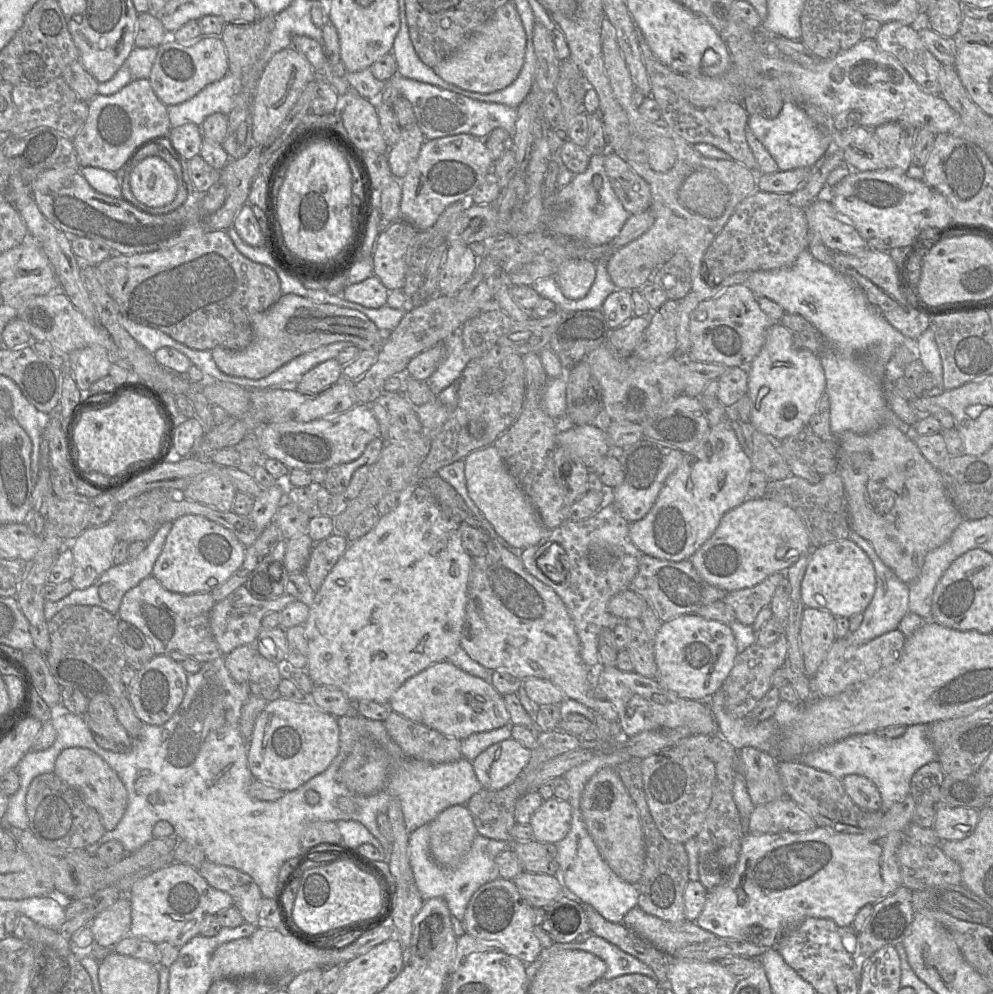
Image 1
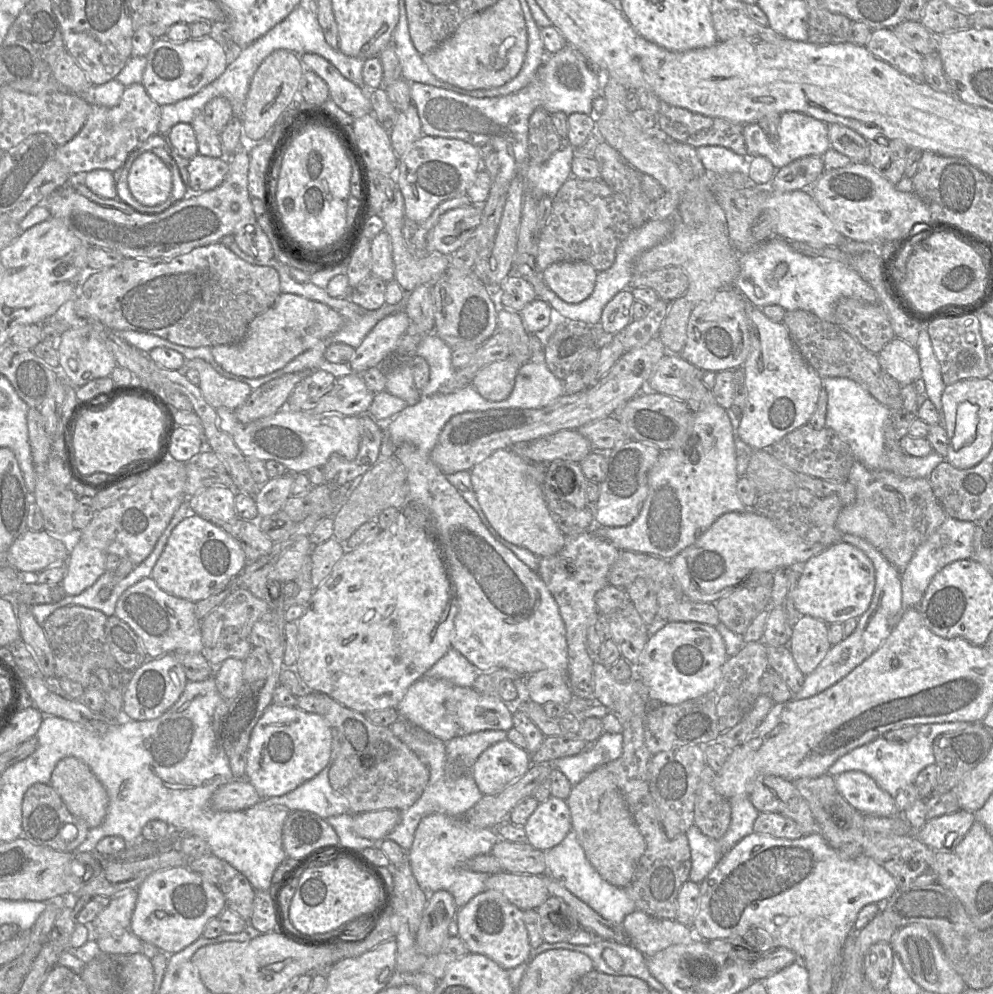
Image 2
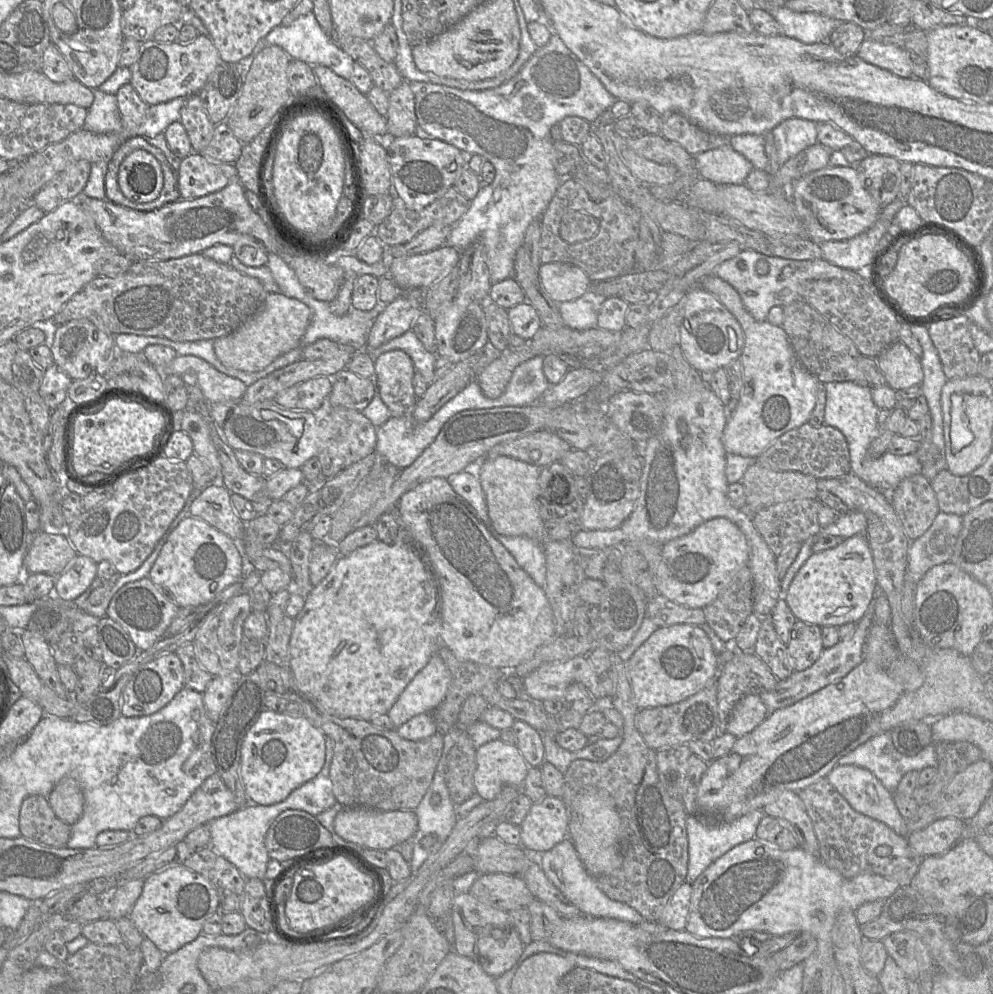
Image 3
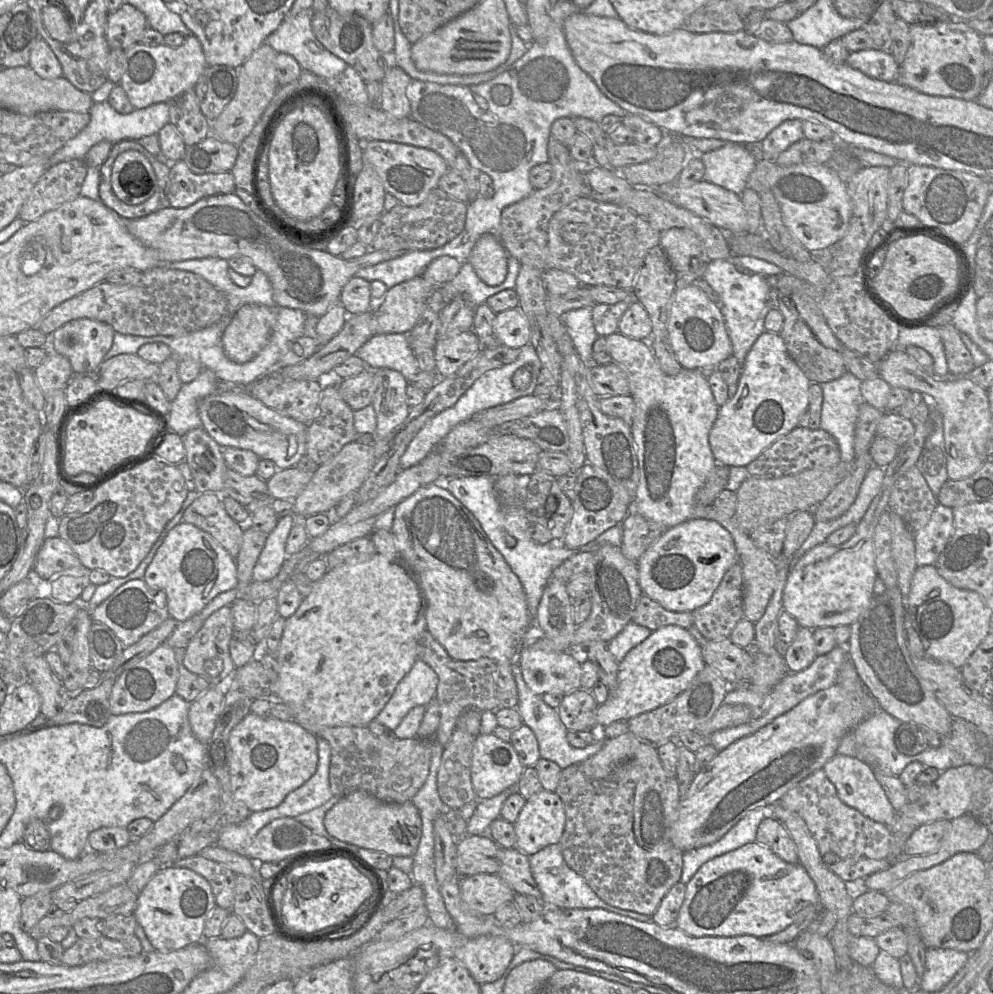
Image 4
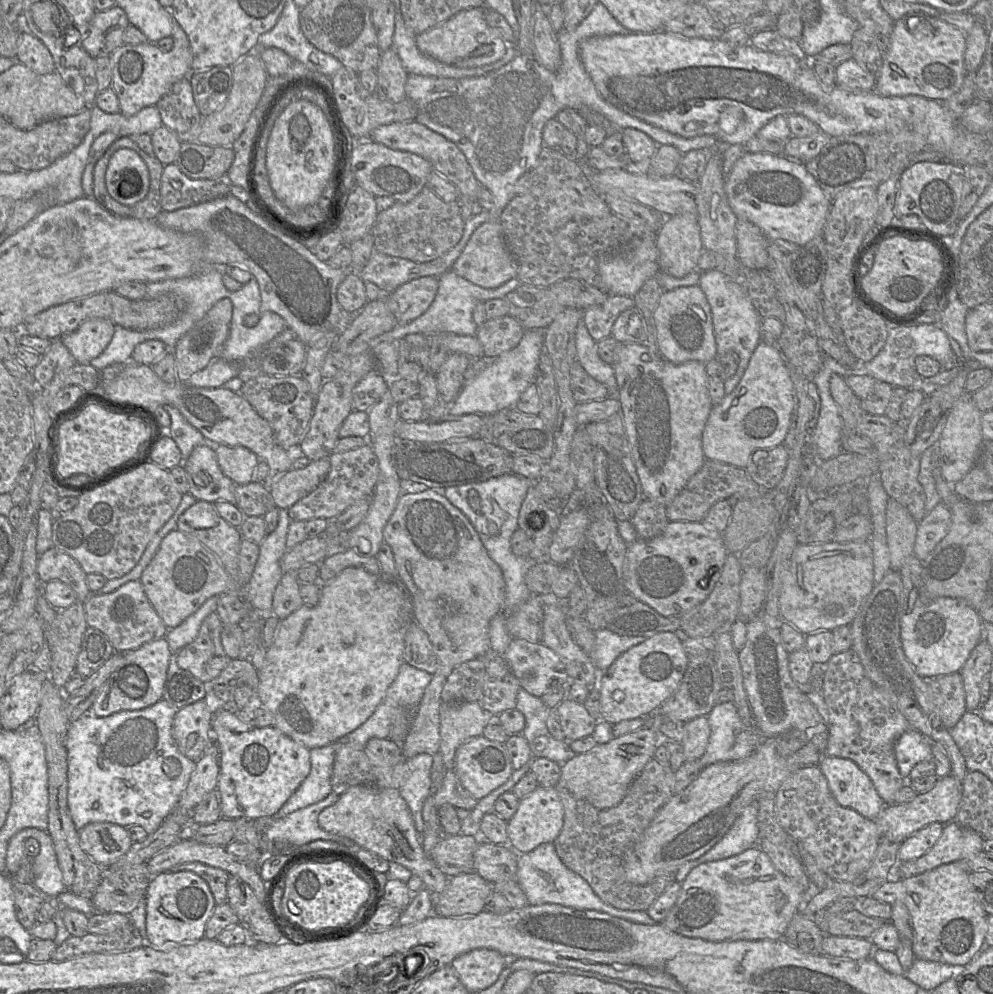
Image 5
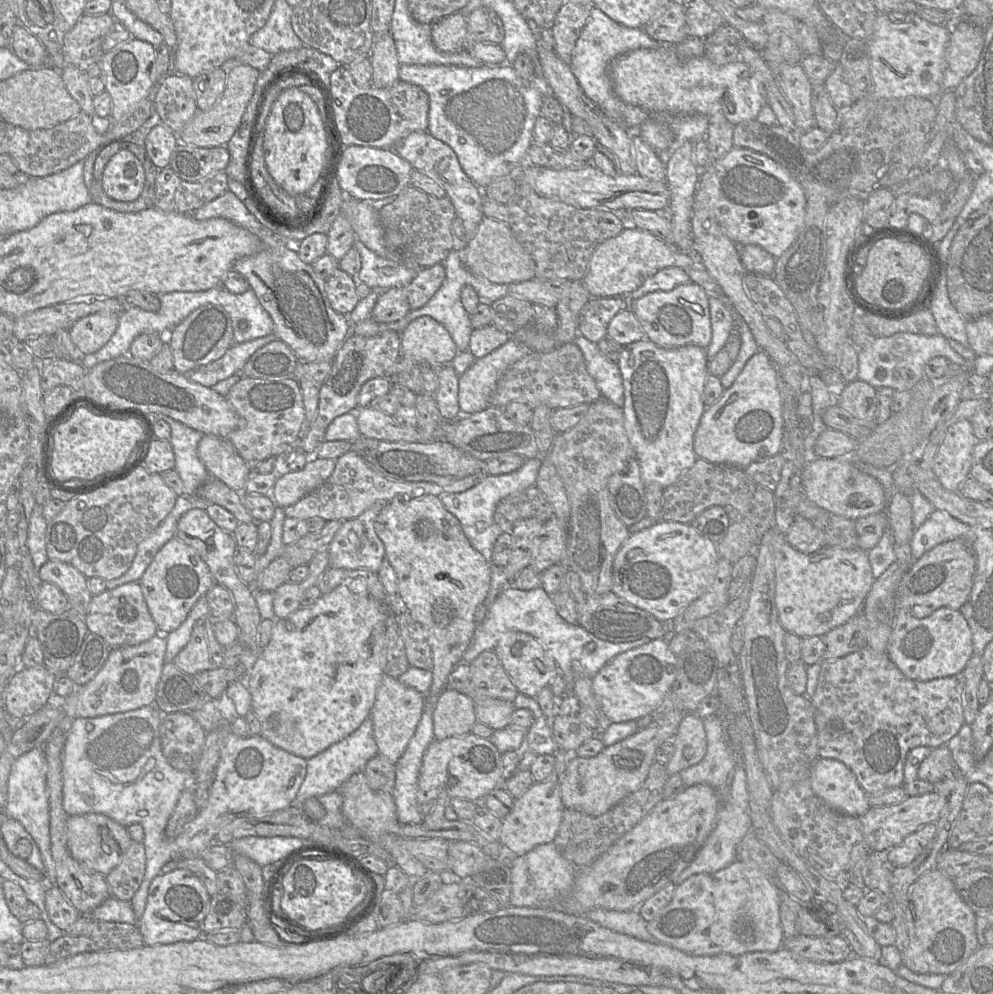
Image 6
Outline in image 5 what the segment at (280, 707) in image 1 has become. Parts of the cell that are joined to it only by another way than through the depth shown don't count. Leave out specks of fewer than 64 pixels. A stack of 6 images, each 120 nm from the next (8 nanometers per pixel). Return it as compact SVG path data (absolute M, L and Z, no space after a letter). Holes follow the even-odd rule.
M219 709L212 717L211 729L219 747L220 772L216 791L223 818L235 820L274 816L310 773L311 749L297 743L276 727L249 726L238 718L238 714Z

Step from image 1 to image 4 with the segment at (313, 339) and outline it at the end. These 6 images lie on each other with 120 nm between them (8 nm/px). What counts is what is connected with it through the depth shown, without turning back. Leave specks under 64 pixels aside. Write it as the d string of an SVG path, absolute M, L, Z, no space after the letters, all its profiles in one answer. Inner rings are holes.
M257 304L242 306L222 336L227 358L237 364L252 360L267 344L275 320L273 307Z

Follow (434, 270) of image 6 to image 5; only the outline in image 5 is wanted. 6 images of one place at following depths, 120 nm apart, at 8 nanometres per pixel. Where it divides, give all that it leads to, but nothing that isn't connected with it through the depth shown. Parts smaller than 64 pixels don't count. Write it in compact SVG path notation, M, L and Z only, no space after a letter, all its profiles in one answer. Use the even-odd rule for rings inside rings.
M426 276L402 284L387 294L387 305L398 325L421 316L430 307L438 291L439 278Z

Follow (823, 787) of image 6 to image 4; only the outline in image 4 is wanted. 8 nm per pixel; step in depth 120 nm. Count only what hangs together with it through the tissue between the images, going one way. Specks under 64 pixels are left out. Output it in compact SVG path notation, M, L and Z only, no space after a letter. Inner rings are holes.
M836 754L822 768L827 778L835 786L839 799L865 817L891 828L898 817L883 788L875 778L873 769L867 763L846 755Z

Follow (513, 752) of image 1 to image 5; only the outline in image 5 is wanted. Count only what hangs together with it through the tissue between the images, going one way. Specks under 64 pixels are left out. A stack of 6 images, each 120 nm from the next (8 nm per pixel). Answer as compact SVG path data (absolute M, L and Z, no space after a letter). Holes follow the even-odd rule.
M482 735L469 739L457 749L453 768L463 788L477 801L502 786L514 771L505 743L488 740Z

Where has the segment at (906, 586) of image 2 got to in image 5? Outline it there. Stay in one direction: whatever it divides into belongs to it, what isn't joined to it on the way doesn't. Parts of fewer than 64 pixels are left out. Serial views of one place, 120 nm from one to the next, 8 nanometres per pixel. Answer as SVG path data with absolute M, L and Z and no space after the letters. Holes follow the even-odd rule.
M939 502L918 523L914 555L922 562L949 533L952 524L948 506Z

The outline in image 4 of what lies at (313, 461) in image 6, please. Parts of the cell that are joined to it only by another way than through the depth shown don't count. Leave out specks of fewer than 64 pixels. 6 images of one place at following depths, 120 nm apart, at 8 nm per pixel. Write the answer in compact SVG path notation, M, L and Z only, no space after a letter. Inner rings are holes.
M297 466L277 470L267 481L273 499L296 499L314 475L313 471L303 471Z

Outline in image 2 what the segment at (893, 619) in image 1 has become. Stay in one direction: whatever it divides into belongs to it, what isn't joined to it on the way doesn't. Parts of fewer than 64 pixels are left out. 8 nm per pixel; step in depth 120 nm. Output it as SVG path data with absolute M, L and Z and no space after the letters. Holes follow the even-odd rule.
M843 534L842 541L854 545L872 561L875 569L874 594L868 609L859 617L853 633L831 646L816 669L805 676L802 688L792 699L800 700L817 695L844 678L881 646L894 629L889 625L889 620L903 612L901 571L865 539L852 534Z

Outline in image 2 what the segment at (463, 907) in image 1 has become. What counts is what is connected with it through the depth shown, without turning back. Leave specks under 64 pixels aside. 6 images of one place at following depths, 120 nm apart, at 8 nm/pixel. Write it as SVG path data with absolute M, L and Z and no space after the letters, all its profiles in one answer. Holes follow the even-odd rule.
M430 814L420 821L413 844L407 852L412 873L425 892L446 890L453 895L457 908L461 908L486 890L485 883L489 877L487 873L470 870L467 867L468 861L476 856L489 854L499 839L497 829L475 828L463 816Z

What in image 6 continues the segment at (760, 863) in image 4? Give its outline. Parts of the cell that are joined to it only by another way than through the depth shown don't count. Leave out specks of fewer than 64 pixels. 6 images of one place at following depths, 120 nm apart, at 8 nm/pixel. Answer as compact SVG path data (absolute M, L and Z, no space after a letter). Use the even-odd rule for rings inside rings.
M736 860L714 874L688 877L676 887L671 902L647 922L647 930L655 942L694 956L776 951L784 939L779 893L775 878L756 865Z

